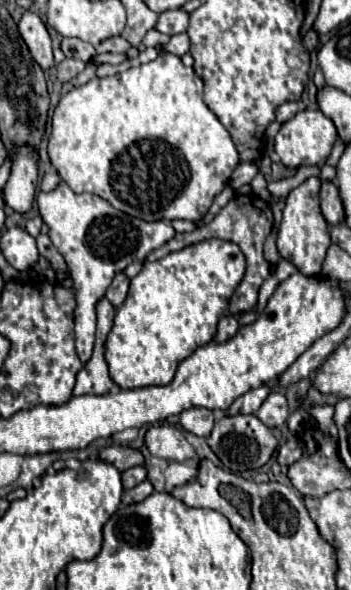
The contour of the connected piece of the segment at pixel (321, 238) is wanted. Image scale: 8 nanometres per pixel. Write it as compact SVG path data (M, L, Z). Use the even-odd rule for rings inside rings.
M311 176L289 192L283 208L283 220L277 234L277 248L281 258L287 258L293 264L297 264L305 276L317 276L321 272L325 252L331 244L329 224L325 222L319 208L319 188L321 188L321 178Z

